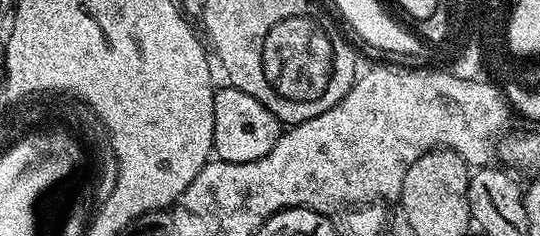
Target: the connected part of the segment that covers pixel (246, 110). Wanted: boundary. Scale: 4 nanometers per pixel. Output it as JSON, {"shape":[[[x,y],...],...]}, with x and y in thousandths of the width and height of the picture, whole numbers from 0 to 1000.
{"shape":[[[431,369],[398,373],[396,386],[396,627],[402,678],[422,691],[459,691],[481,674],[504,640],[515,585],[526,559],[524,517],[517,513],[481,419],[452,403],[452,386]]]}

